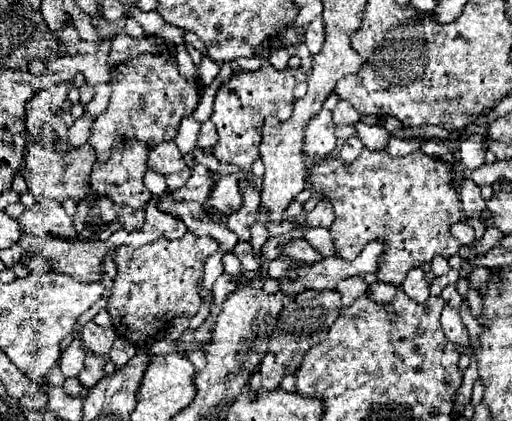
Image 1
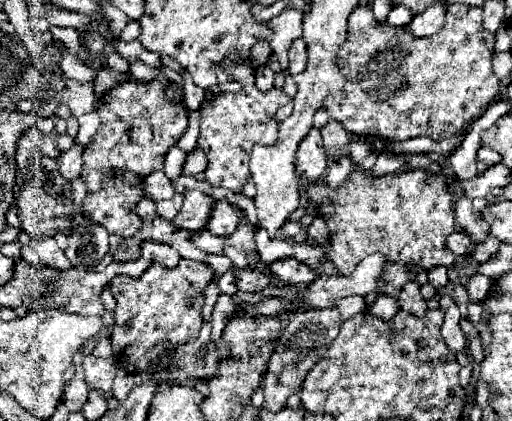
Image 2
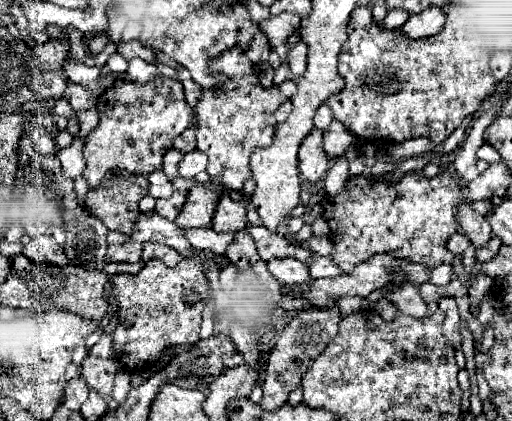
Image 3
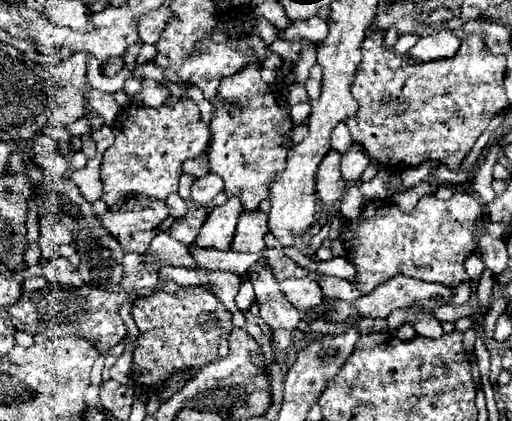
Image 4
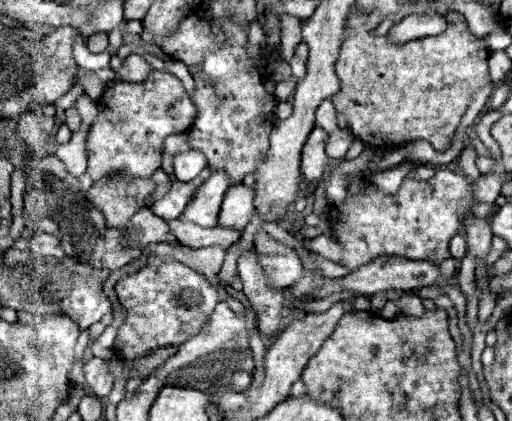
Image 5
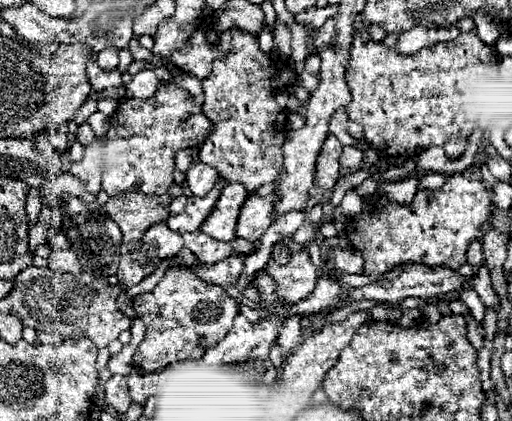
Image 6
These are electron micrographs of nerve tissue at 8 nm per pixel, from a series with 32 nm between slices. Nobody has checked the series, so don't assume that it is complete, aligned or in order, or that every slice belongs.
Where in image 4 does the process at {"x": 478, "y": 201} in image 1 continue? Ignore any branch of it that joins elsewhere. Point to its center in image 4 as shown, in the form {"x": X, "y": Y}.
{"x": 494, "y": 253}

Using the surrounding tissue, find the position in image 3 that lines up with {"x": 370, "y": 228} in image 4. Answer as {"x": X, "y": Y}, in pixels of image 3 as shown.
{"x": 354, "y": 206}

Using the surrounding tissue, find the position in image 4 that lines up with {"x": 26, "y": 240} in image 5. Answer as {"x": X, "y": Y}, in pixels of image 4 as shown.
{"x": 42, "y": 264}

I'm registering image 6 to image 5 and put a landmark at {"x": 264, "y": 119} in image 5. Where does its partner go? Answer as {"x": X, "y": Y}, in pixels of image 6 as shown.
{"x": 277, "y": 131}

